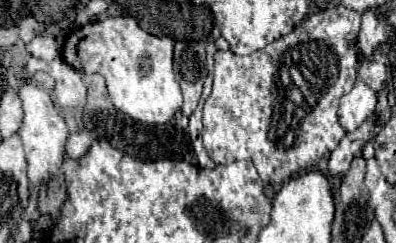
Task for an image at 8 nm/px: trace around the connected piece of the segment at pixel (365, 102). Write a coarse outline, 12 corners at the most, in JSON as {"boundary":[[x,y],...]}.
{"boundary":[[363,81],[341,97],[339,123],[355,131],[373,113],[377,95]]}

